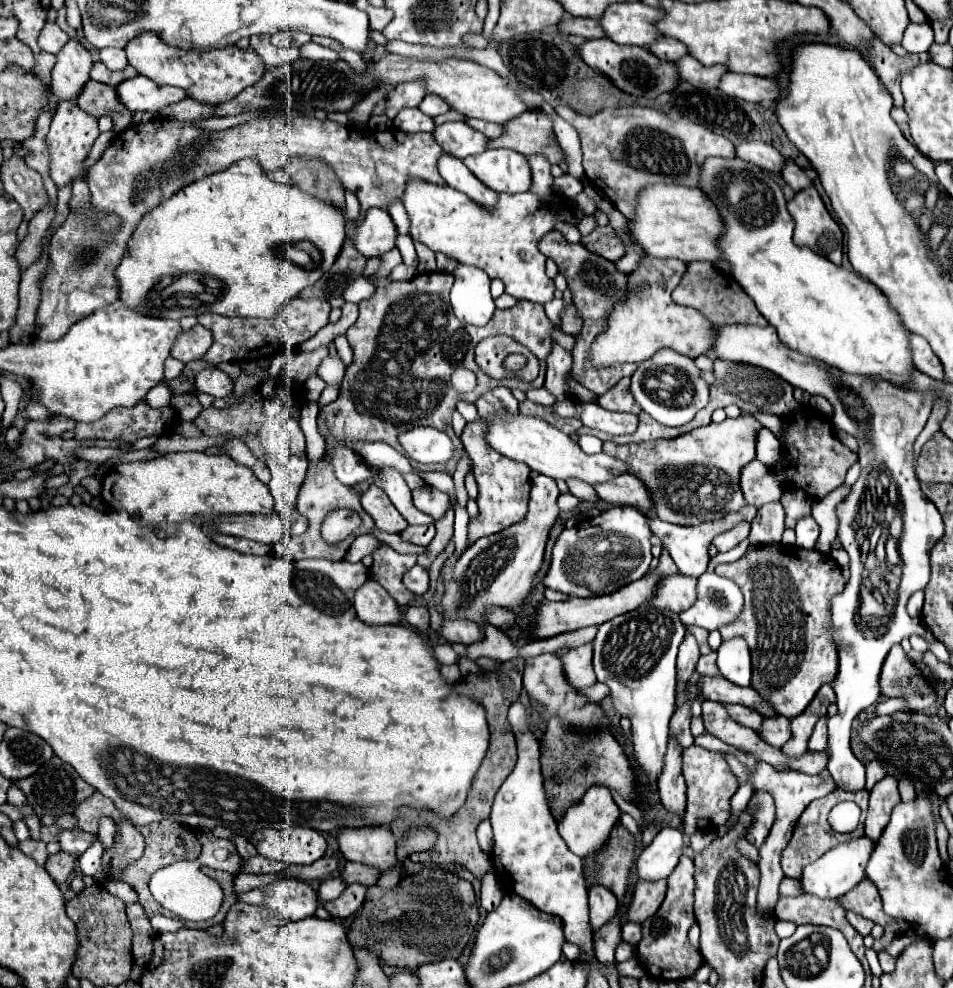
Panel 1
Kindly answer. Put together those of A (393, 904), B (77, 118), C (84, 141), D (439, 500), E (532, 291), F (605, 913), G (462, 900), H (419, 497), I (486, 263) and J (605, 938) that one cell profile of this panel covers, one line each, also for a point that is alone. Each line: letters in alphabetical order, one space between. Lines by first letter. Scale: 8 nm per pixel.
A G
B C
D H
E I
F
J

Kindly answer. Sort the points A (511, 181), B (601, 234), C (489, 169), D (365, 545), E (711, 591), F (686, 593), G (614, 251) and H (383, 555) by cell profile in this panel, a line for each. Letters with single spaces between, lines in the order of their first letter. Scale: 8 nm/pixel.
A C
B G
D
E
F
H

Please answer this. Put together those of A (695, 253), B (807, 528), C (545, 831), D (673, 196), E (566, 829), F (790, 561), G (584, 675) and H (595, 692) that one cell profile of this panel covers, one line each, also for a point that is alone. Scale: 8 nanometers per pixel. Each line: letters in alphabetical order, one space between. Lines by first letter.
A D
B
C
E
F
G
H

